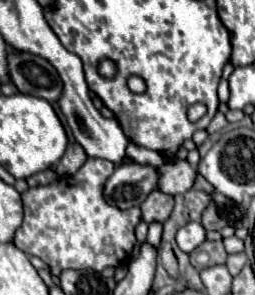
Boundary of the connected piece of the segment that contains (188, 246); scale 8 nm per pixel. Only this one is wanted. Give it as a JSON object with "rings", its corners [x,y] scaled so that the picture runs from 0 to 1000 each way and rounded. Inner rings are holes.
{"rings":[[[741,753],[725,766],[710,766],[686,793],[686,814],[694,814],[694,834],[718,847],[718,854],[757,854],[780,827],[804,820],[804,773],[780,759],[780,753]]]}

